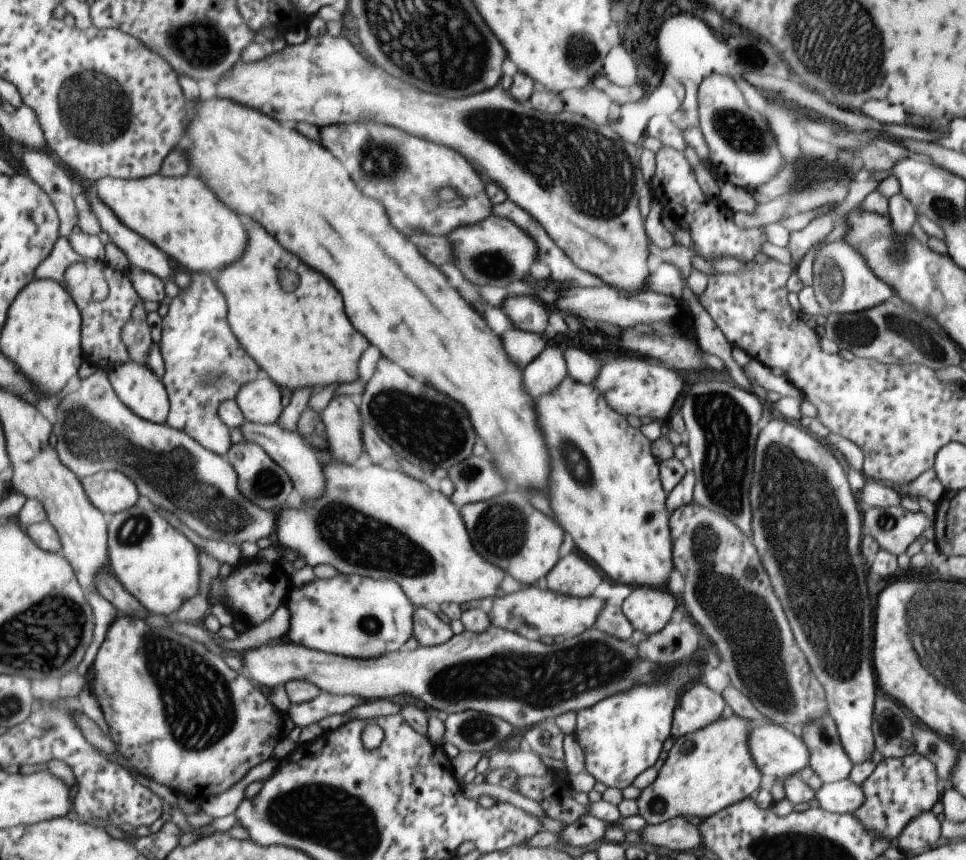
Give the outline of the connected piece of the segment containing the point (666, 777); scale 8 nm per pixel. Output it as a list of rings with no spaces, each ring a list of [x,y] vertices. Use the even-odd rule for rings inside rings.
[[[734,713],[675,740],[658,767],[655,782],[643,788],[637,798],[638,813],[647,824],[657,825],[676,817],[709,817],[752,796],[762,780],[749,744],[752,724]]]

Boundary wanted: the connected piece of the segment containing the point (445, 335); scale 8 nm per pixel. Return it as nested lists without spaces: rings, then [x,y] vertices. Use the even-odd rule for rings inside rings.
[[[220,96],[200,104],[190,134],[196,140],[196,148],[190,150],[192,164],[200,164],[202,172],[208,176],[208,184],[224,196],[226,204],[266,224],[288,250],[330,276],[346,294],[346,314],[350,320],[370,336],[370,344],[382,354],[388,354],[388,360],[398,360],[398,364],[410,368],[422,384],[430,384],[432,388],[438,388],[438,392],[446,392],[446,396],[458,400],[458,404],[470,412],[470,420],[474,420],[478,436],[492,454],[496,470],[504,474],[504,478],[512,476],[516,480],[510,488],[548,492],[552,458],[544,432],[538,426],[534,400],[522,386],[522,370],[508,358],[500,336],[494,334],[492,340],[490,326],[448,284],[444,274],[432,266],[410,240],[398,234],[386,218],[384,206],[366,196],[352,182],[346,166],[320,142],[288,128],[260,110],[246,108]]]

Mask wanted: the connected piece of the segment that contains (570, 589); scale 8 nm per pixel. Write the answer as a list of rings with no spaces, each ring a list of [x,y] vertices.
[[[574,550],[568,556],[562,557],[561,562],[546,575],[546,580],[547,588],[552,592],[588,598],[600,586],[602,576]]]

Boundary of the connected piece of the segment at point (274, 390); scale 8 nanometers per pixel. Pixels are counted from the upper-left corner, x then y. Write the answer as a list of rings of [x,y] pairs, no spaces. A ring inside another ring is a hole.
[[[265,374],[246,384],[236,399],[250,422],[276,424],[285,414],[282,386]]]

